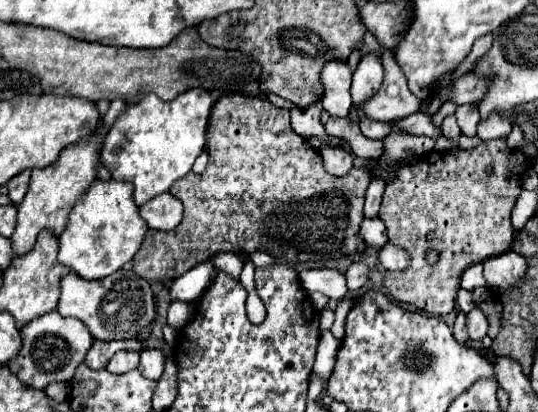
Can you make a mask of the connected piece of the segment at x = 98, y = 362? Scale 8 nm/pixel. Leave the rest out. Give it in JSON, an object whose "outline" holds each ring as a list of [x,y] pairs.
{"outline":[[[95,340],[91,350],[87,352],[85,356],[85,364],[93,370],[101,370],[107,366],[107,362],[111,360],[111,356],[117,352],[117,350],[135,350],[139,352],[141,350],[141,344],[137,340],[113,340],[113,342],[101,342],[101,340]]]}

